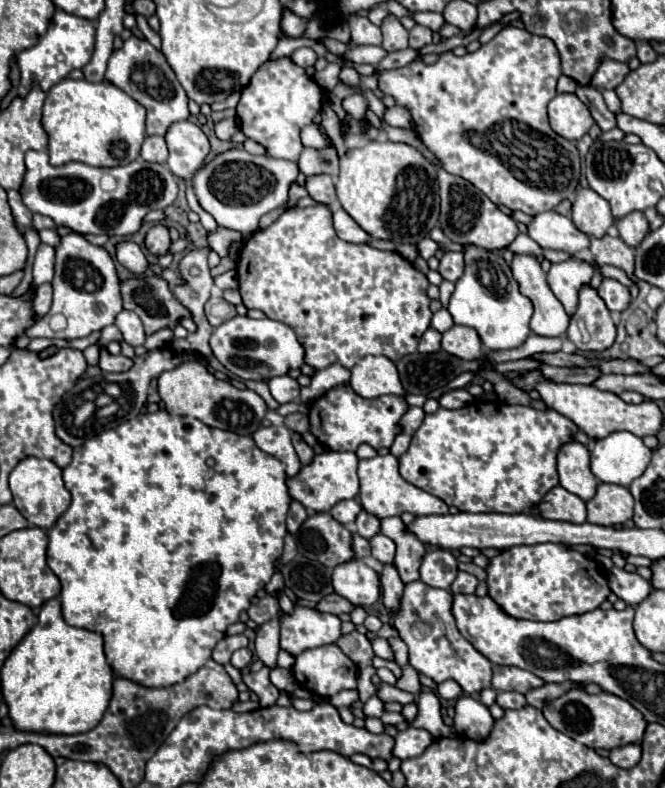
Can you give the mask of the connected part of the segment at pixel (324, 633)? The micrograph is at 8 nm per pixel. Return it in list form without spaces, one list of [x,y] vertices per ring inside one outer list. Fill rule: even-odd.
[[[295,606],[295,612],[291,616],[283,614],[283,620],[281,620],[281,648],[291,652],[293,656],[297,656],[297,654],[301,654],[309,648],[333,644],[339,636],[341,636],[341,620],[333,614],[323,614],[323,612],[317,612],[313,608],[303,608],[303,606]]]

